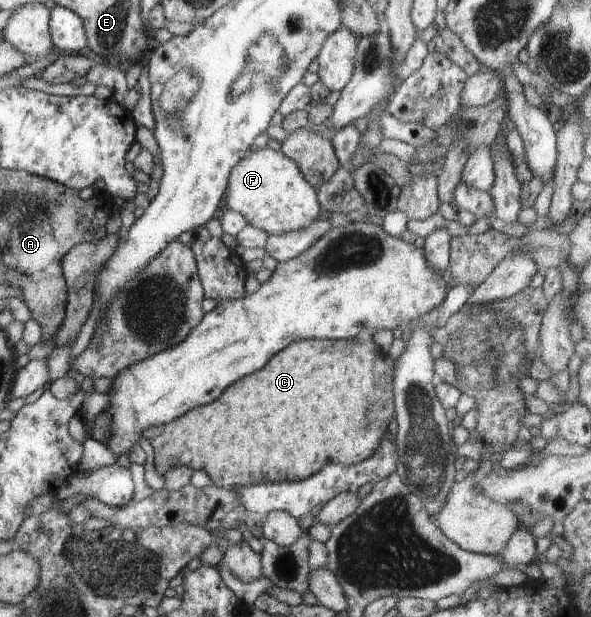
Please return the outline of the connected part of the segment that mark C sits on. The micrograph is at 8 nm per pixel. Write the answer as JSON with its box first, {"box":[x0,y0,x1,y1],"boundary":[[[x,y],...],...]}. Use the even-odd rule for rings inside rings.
{"box":[142,330,396,489],"boundary":[[[361,330],[352,339],[304,339],[296,341],[296,343],[292,342],[292,345],[288,345],[278,355],[274,355],[270,359],[270,363],[266,363],[266,367],[262,367],[260,371],[256,371],[252,375],[246,375],[240,381],[232,383],[232,387],[228,387],[214,403],[195,407],[182,417],[178,417],[178,419],[164,425],[148,427],[142,433],[142,436],[150,441],[154,449],[155,471],[159,475],[164,475],[172,467],[186,466],[193,470],[200,469],[210,477],[214,486],[237,489],[256,485],[257,483],[298,482],[312,477],[314,473],[318,473],[326,465],[356,465],[356,463],[372,457],[372,455],[376,454],[376,449],[380,449],[382,439],[384,439],[384,435],[388,431],[388,425],[394,419],[394,389],[391,389],[391,386],[394,379],[394,365],[396,365],[396,360],[385,354],[380,345],[376,344],[372,338],[374,333],[375,330]]]}

